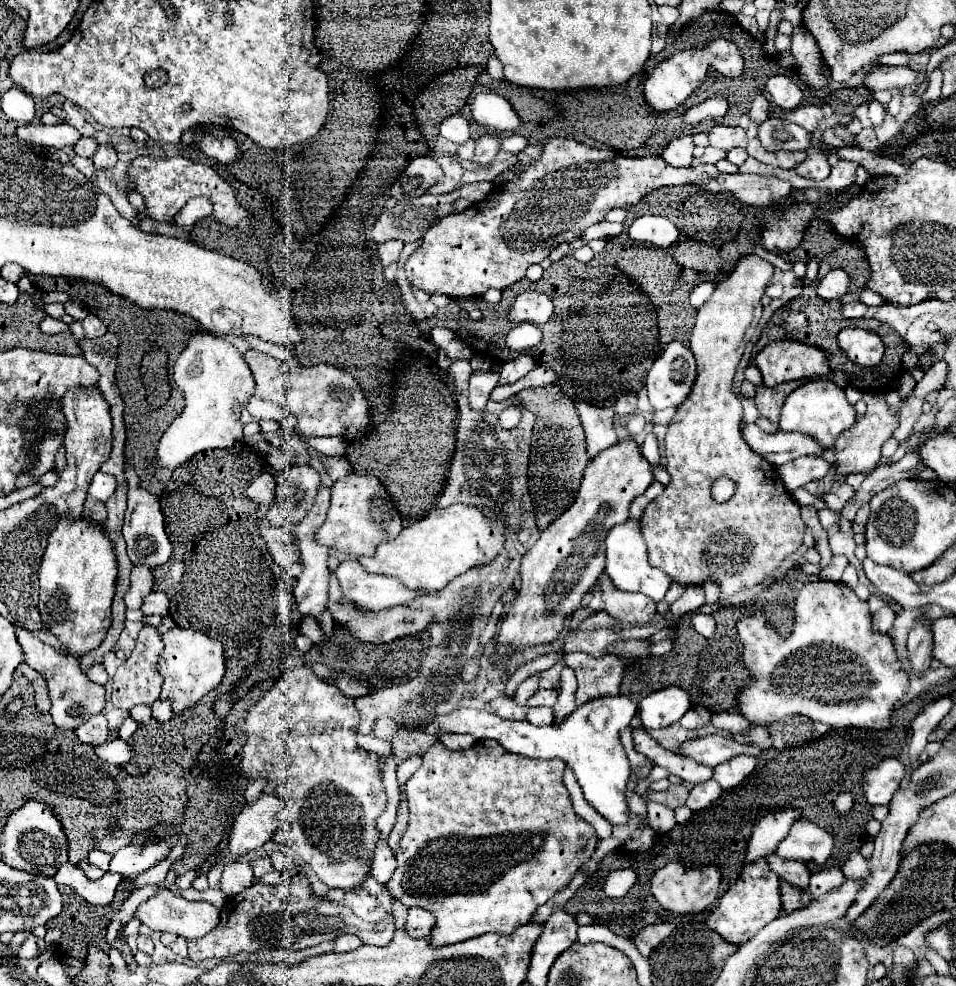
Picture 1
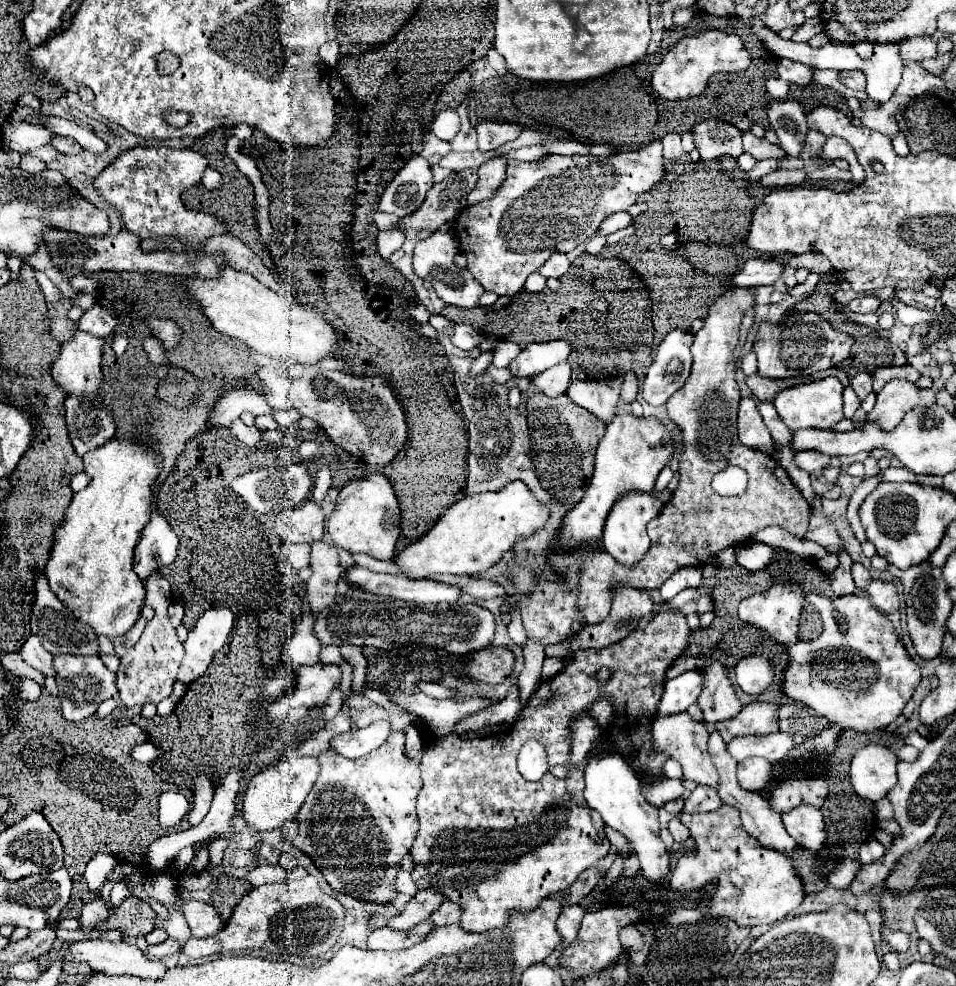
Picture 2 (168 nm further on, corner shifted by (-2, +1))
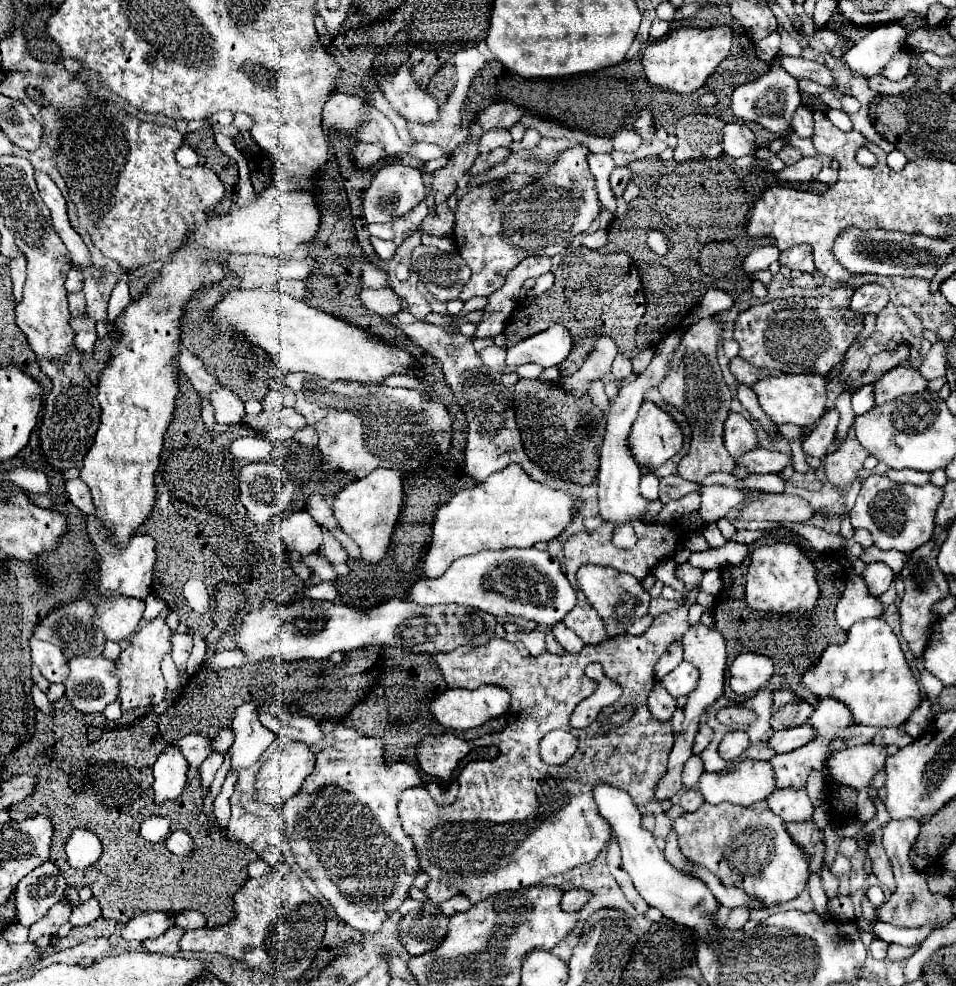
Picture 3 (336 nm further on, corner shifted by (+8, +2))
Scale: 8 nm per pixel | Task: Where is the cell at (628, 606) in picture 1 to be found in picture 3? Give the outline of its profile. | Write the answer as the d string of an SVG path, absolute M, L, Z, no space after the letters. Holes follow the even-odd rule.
M581 566L577 572L577 582L579 582L579 588L583 590L583 594L587 596L587 600L591 602L591 606L605 620L609 638L625 634L627 628L635 620L645 616L649 610L651 596L649 596L649 592L645 592L641 588L637 578L631 578L631 574L623 574L613 568L605 568L605 566Z

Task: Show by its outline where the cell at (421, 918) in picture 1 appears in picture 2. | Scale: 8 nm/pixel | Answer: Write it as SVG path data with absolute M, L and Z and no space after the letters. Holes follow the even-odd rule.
M451 901L441 903L441 905L433 911L431 921L433 921L433 927L435 927L435 929L437 929L437 927L441 927L441 925L445 927L445 925L457 923L457 921L459 921L459 909L457 909L457 905L455 905L455 903L451 903Z

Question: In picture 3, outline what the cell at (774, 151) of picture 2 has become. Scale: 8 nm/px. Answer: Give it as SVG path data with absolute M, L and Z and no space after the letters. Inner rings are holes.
M725 124L723 128L723 152L731 158L751 154L755 150L755 136L745 124Z

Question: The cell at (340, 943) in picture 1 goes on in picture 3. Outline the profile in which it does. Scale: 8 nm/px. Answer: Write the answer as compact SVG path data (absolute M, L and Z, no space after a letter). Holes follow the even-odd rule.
M423 906L419 912L409 912L401 918L401 940L411 956L425 954L427 950L435 950L439 942L447 936L449 916L443 916L439 906L429 908Z

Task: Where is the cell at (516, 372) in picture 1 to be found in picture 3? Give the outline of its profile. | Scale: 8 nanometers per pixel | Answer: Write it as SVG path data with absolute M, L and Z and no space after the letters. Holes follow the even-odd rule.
M553 324L547 330L507 348L507 364L521 366L527 362L535 362L549 368L561 364L569 356L571 348L571 332L561 324Z

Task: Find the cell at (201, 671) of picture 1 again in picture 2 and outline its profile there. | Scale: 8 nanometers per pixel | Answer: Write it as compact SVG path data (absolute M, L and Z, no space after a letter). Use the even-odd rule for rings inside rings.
M217 607L205 611L195 627L189 631L185 647L185 657L179 667L177 681L189 685L205 675L215 651L219 651L233 629L233 613L227 607Z

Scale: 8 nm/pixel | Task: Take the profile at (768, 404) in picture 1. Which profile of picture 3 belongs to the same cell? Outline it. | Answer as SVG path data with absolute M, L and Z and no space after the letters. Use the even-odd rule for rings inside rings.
M735 356L735 358L729 362L729 368L731 368L733 376L737 378L737 382L743 382L743 384L747 384L747 386L753 386L757 380L767 378L767 376L779 376L779 374L775 374L773 370L759 370L759 368L751 366L751 364L745 362L741 356Z

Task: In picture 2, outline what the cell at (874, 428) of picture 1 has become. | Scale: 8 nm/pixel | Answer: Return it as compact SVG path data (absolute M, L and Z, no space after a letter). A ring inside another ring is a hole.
M893 379L889 381L881 393L877 393L877 403L871 413L867 413L863 423L855 423L851 419L839 421L833 431L855 431L865 427L867 423L877 423L883 431L891 431L891 427L897 427L899 421L907 411L911 411L915 405L933 405L935 393L931 389L917 389L913 383L905 379Z

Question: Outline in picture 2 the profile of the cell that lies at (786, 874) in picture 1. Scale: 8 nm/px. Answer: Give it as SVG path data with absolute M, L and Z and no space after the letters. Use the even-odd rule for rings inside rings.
M713 731L709 735L709 755L717 767L717 773L719 773L719 797L723 799L725 805L731 805L731 807L737 807L737 811L741 813L741 823L745 827L745 831L749 835L753 835L755 839L759 839L761 845L765 845L765 849L773 849L773 851L781 851L785 855L793 855L793 851L797 851L797 843L793 843L791 835L785 831L783 823L781 823L781 815L775 813L769 803L759 795L759 793L751 793L751 791L745 791L743 787L739 787L737 779L735 779L735 767L737 767L737 761L725 751L725 741L721 739L721 735L717 731Z

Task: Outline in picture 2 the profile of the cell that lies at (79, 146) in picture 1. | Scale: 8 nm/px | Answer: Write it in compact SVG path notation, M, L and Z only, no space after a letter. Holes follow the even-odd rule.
M53 137L53 141L51 141L51 145L57 149L57 151L61 151L61 153L65 153L65 155L79 155L83 149L81 149L81 145L75 141L75 139L71 139L71 137Z

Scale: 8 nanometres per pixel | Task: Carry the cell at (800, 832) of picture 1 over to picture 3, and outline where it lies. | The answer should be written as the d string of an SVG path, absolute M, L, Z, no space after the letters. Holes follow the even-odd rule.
M777 790L767 798L769 808L783 818L783 822L805 822L813 816L813 804L807 790Z

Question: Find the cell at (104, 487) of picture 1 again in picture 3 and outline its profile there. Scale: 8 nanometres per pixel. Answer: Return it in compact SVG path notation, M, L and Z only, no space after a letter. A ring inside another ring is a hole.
M75 478L75 480L69 480L65 484L65 490L69 494L69 500L79 508L83 510L83 514L93 514L93 502L91 502L91 494L87 490L87 484L81 480L81 478Z

